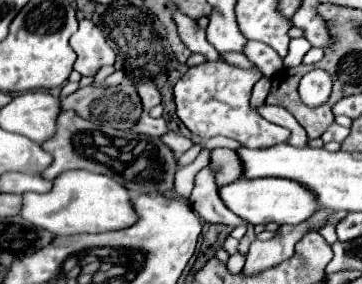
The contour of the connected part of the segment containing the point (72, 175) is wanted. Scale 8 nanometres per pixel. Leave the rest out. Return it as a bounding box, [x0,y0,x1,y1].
[21,171,139,235]

